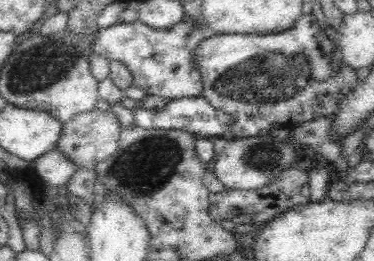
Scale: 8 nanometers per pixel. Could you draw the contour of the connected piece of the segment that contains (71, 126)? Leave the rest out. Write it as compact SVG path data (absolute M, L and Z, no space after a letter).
M109 109L107 112L93 110L87 113L79 113L63 124L56 149L64 153L78 169L93 167L100 161L105 161L117 151L120 131L122 130L119 119Z

